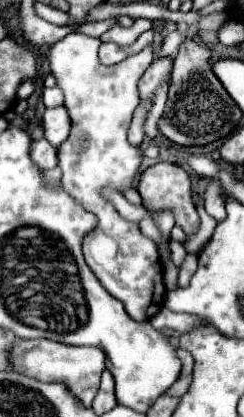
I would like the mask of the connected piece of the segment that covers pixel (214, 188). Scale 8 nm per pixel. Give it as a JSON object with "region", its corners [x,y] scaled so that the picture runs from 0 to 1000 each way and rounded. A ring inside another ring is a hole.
{"region":[[[861,427],[861,441],[844,451],[844,465],[836,465],[836,499],[844,508],[885,523],[893,532],[926,523],[926,504],[918,504],[918,470],[910,470],[910,456],[902,456],[902,436],[893,427]]]}

